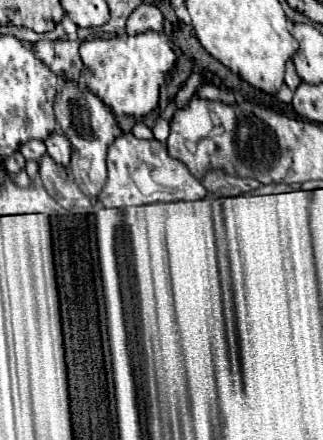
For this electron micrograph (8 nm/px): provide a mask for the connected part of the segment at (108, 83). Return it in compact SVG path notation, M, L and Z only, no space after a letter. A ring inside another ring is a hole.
M151 29L137 35L83 41L79 55L85 65L87 87L101 97L115 115L131 117L145 117L157 107L159 91L165 85L165 75L177 61L171 43L159 31Z

